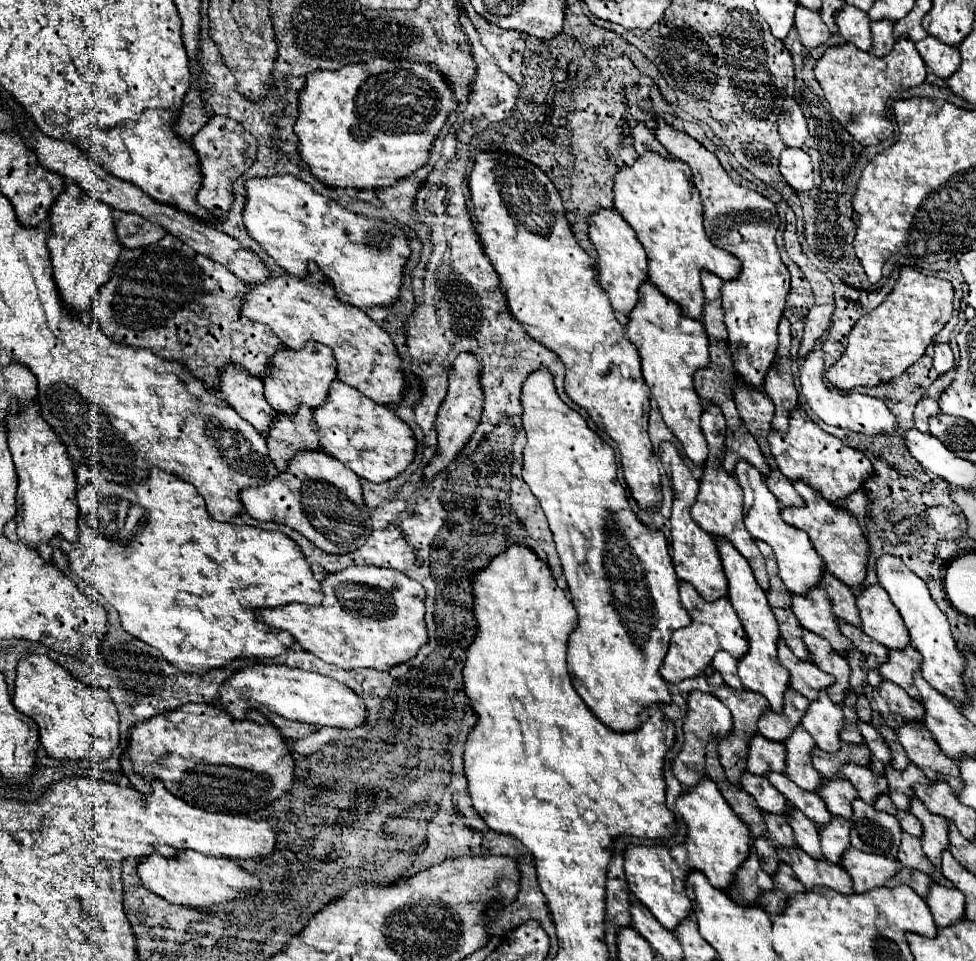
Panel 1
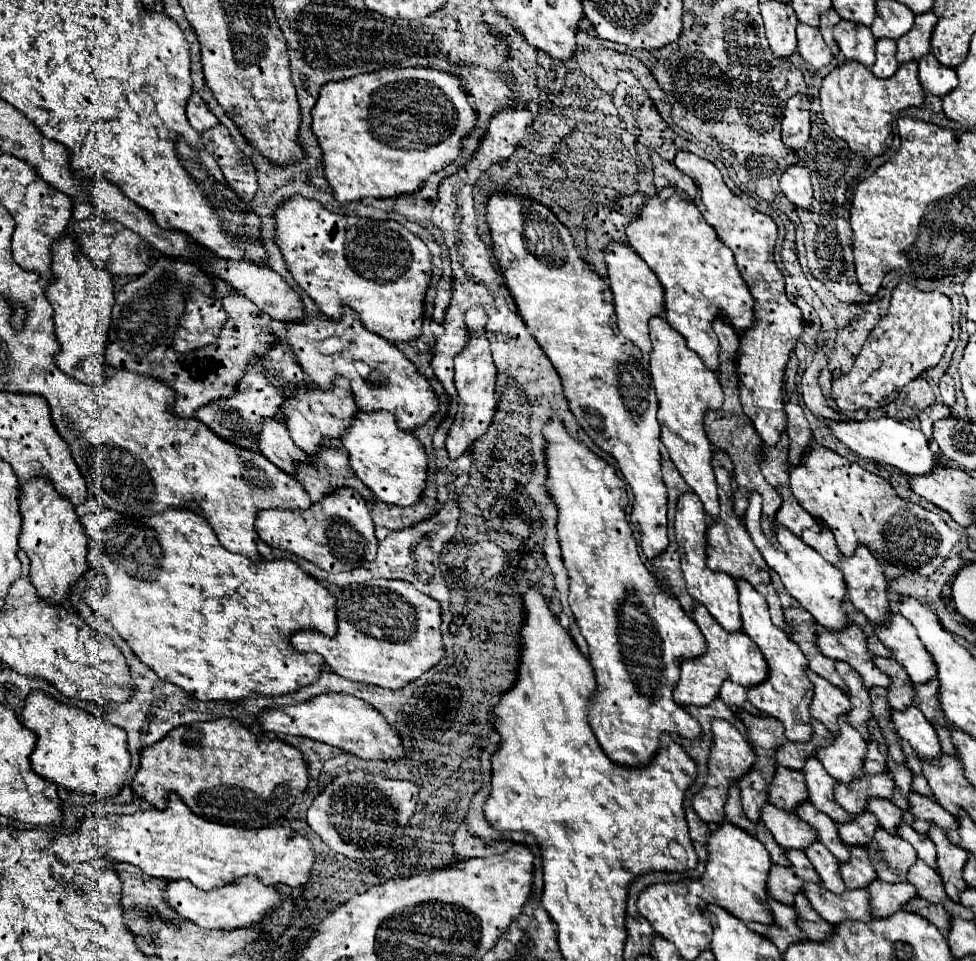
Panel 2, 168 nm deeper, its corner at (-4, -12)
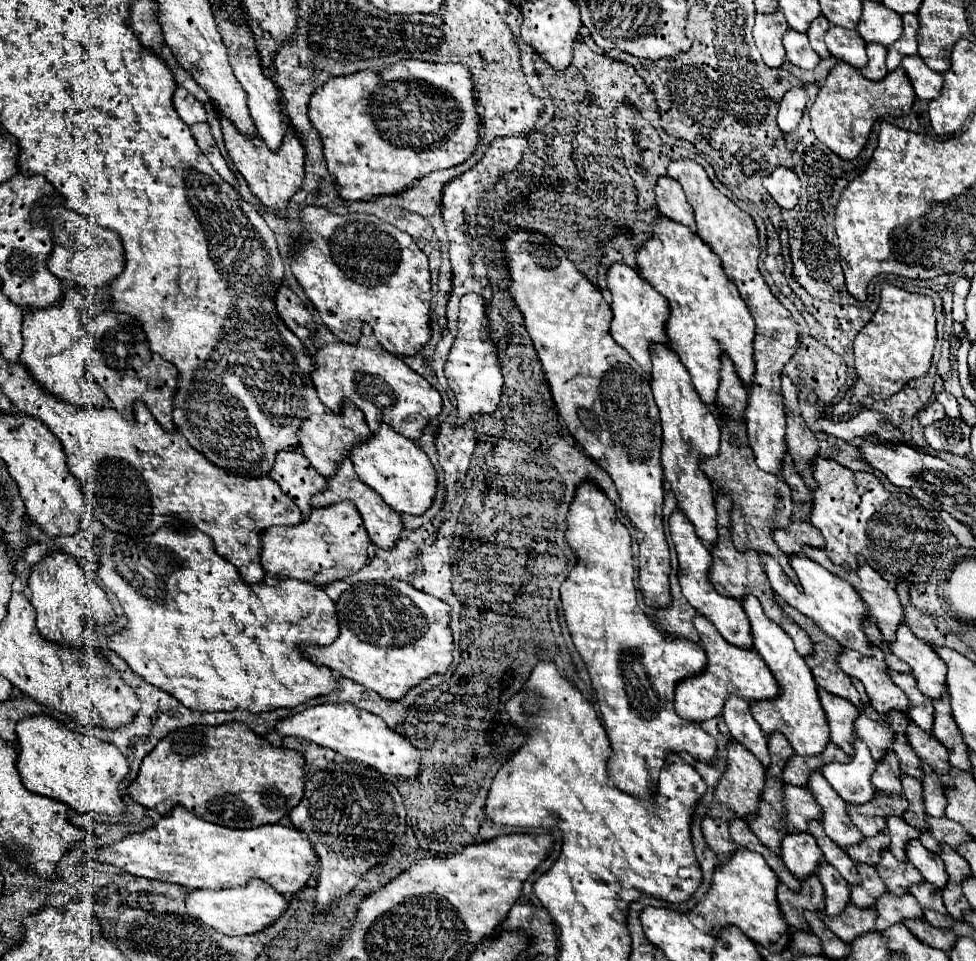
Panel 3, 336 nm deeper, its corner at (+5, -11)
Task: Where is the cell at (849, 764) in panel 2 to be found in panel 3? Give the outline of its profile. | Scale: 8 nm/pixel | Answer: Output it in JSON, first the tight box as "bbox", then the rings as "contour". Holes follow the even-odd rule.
{"bbox":[821,738,875,804],"contour":[[[861,738],[853,742],[853,754],[847,764],[831,762],[821,768],[821,774],[831,784],[831,788],[845,800],[853,804],[865,804],[873,798],[875,788],[871,784],[871,774],[875,770],[875,760]]]}

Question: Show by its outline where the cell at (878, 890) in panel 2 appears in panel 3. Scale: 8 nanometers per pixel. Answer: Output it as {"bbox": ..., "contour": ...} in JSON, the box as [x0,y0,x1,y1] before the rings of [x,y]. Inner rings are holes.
{"bbox":[875,892,921,932],"contour":[[[889,892],[881,894],[875,902],[875,910],[877,910],[877,920],[875,920],[875,930],[881,932],[885,928],[889,928],[895,922],[901,922],[905,918],[921,918],[921,906],[917,904],[913,894],[905,894],[905,896],[893,896]]]}

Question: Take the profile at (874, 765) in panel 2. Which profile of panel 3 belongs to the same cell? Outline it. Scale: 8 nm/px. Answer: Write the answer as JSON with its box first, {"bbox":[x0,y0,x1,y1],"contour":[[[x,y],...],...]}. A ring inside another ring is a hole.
{"bbox":[873,764,901,794],"contour":[[[897,764],[897,776],[889,770],[889,772],[879,772],[875,770],[873,772],[873,786],[881,792],[889,792],[889,794],[901,794],[901,770],[899,770],[899,764]]]}

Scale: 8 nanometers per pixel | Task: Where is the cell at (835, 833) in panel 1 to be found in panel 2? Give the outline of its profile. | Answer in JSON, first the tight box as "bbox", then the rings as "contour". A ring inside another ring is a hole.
{"bbox":[840,847,876,889],"contour":[[[848,847],[852,859],[846,865],[840,865],[842,879],[848,889],[866,889],[870,881],[876,879],[874,865],[870,861],[870,855],[866,853],[864,847]]]}

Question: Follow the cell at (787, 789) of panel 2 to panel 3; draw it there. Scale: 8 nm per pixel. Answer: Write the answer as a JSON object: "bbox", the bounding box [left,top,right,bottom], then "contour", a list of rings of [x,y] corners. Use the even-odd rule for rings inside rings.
{"bbox":[783,786,821,832],"contour":[[[783,786],[783,808],[789,832],[807,832],[809,820],[821,818],[821,808],[805,786]]]}

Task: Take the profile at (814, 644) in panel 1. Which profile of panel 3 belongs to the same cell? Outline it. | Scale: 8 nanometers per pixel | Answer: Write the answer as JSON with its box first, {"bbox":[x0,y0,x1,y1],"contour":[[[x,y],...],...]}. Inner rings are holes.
{"bbox":[853,678,893,760],"contour":[[[853,678],[853,686],[857,688],[861,702],[863,702],[863,712],[859,714],[859,718],[855,720],[855,734],[857,738],[861,738],[869,750],[873,760],[881,760],[885,750],[891,748],[889,740],[893,740],[893,734],[889,732],[889,726],[885,724],[885,718],[881,718],[869,704],[869,698],[865,696],[865,690],[861,688],[861,682],[857,678]]]}

